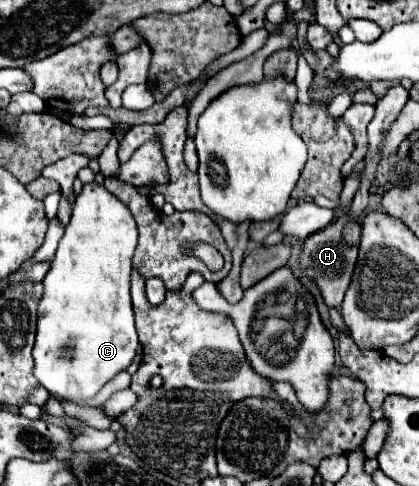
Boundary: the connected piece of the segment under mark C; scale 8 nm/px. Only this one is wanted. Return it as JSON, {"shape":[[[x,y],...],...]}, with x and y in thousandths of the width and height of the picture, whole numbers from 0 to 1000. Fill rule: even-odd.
{"shape":[[[203,377],[179,409],[174,442],[155,467],[155,484],[141,496],[122,553],[103,574],[107,599],[93,619],[93,660],[88,660],[88,702],[79,714],[84,776],[117,805],[179,833],[203,833],[227,817],[241,796],[270,780],[284,763],[303,759],[322,739],[332,718],[332,693],[317,665],[317,636],[308,611],[308,570],[313,533],[327,508],[327,459],[313,430],[274,409],[270,397],[236,377]]]}

